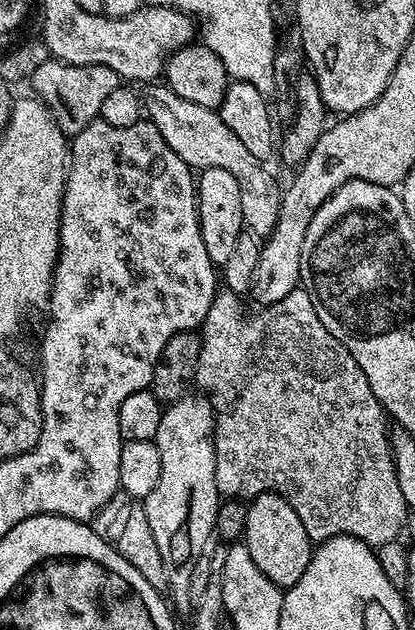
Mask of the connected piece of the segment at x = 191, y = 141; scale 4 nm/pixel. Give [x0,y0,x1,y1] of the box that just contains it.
[144,84,281,236]

